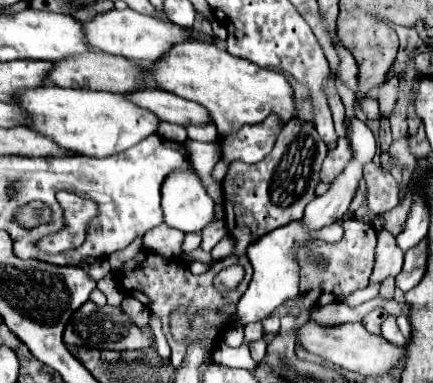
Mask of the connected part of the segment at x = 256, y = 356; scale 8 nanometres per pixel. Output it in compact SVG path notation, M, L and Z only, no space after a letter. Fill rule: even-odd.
M259 339L259 341L251 341L249 343L249 349L251 349L251 357L255 363L261 363L263 357L265 357L265 347L267 347L267 341L265 339Z

